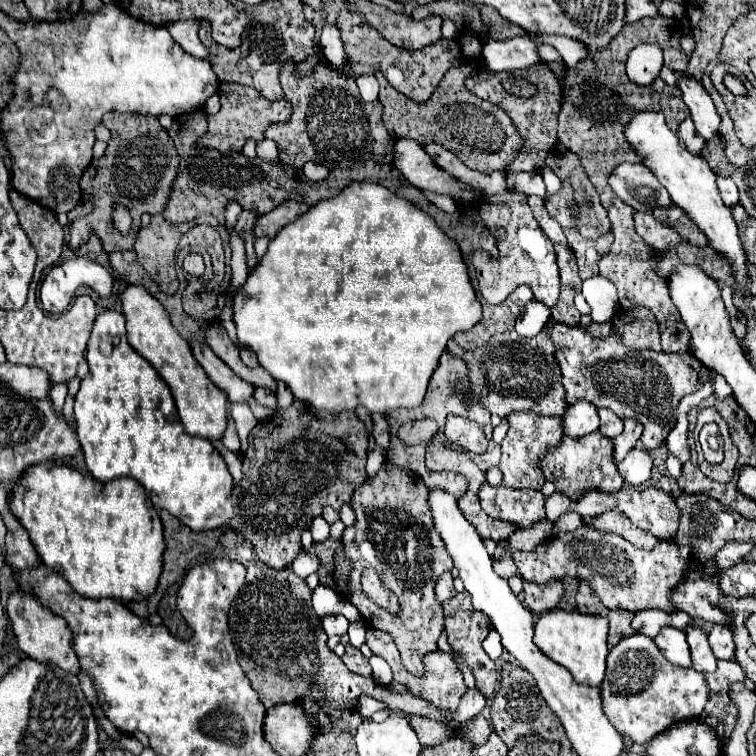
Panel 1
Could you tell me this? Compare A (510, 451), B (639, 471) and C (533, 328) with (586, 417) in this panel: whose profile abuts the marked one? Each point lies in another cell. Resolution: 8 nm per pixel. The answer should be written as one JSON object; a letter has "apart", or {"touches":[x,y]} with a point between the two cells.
{"A":{"touches":[562,425]},"B":"apart","C":"apart"}

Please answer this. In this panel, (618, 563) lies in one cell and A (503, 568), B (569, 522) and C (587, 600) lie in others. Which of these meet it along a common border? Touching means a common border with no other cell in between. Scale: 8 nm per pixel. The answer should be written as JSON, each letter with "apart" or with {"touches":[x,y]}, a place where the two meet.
{"A":{"touches":[514,564]},"B":{"touches":[568,531]},"C":{"touches":[594,591]}}

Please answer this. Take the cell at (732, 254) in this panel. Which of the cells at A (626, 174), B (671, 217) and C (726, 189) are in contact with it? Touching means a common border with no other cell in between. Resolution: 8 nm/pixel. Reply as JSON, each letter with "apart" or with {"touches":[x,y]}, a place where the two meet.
{"A":{"touches":[659,181]},"B":{"touches":[692,222]},"C":{"touches":[720,194]}}

